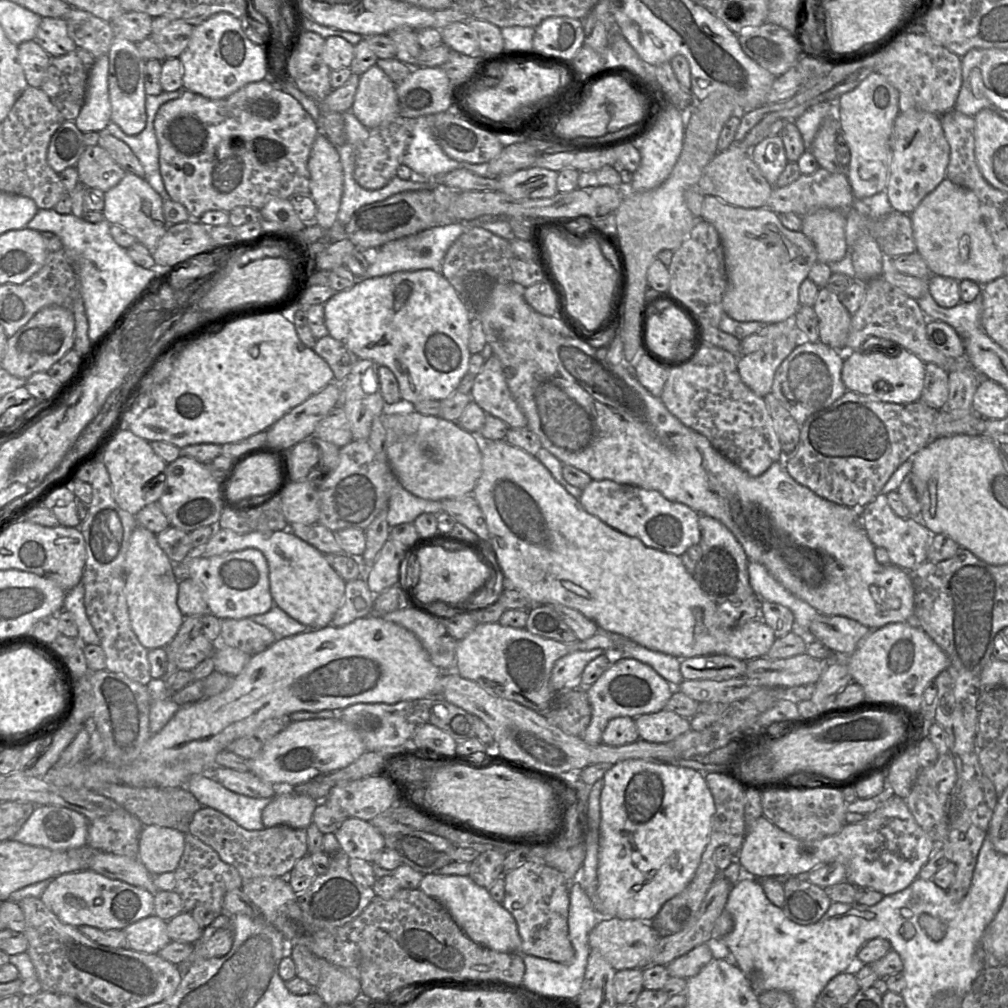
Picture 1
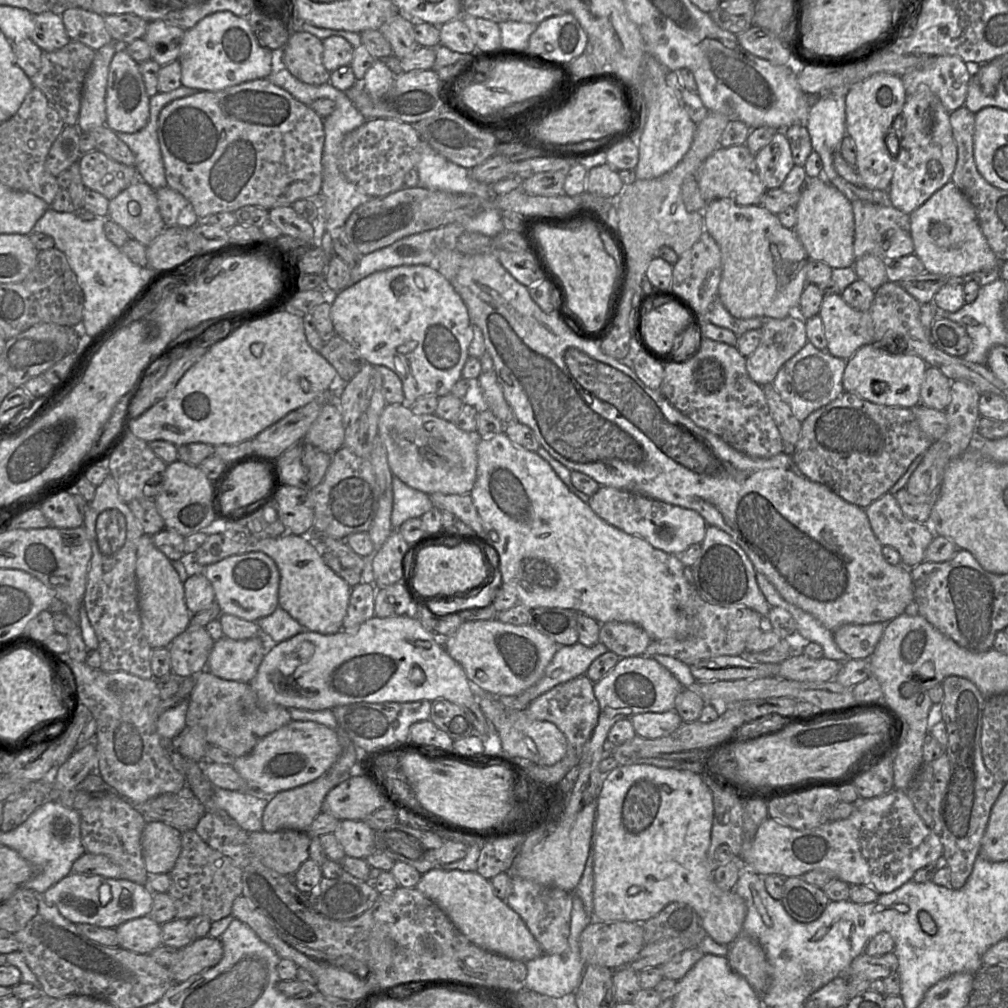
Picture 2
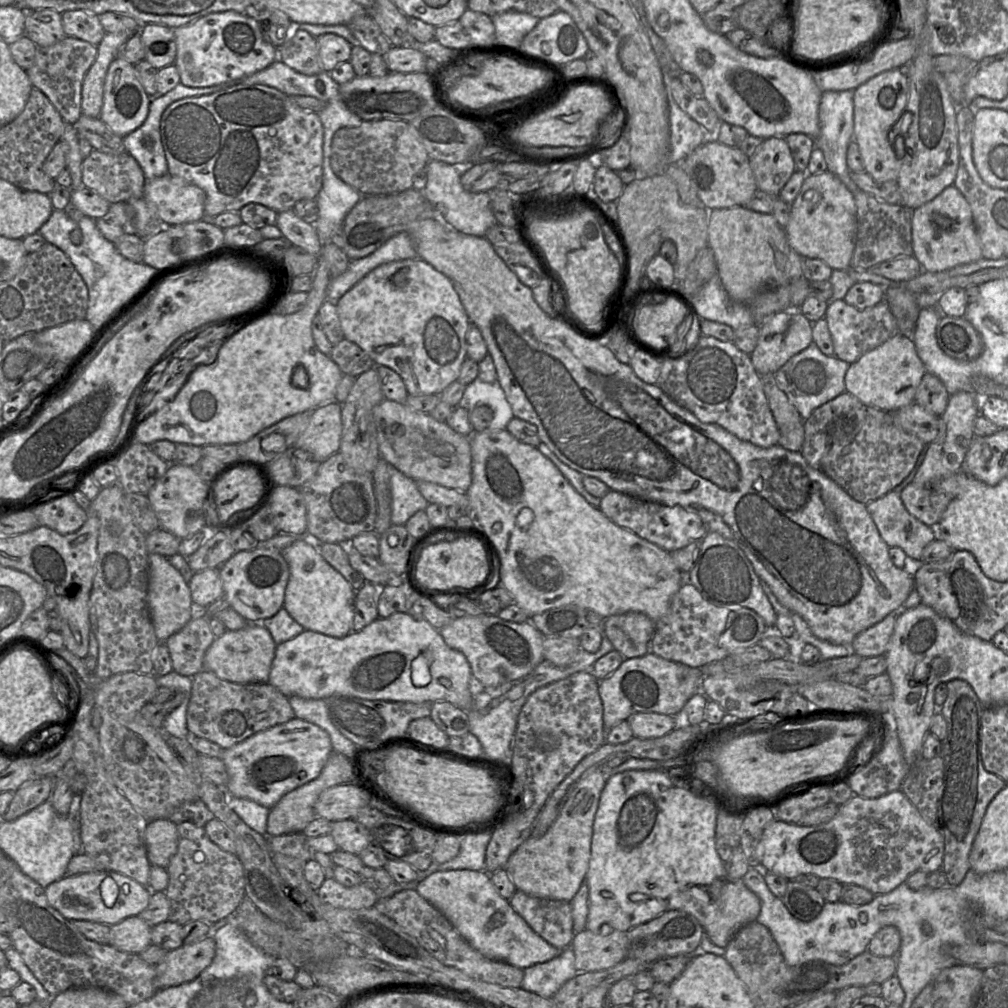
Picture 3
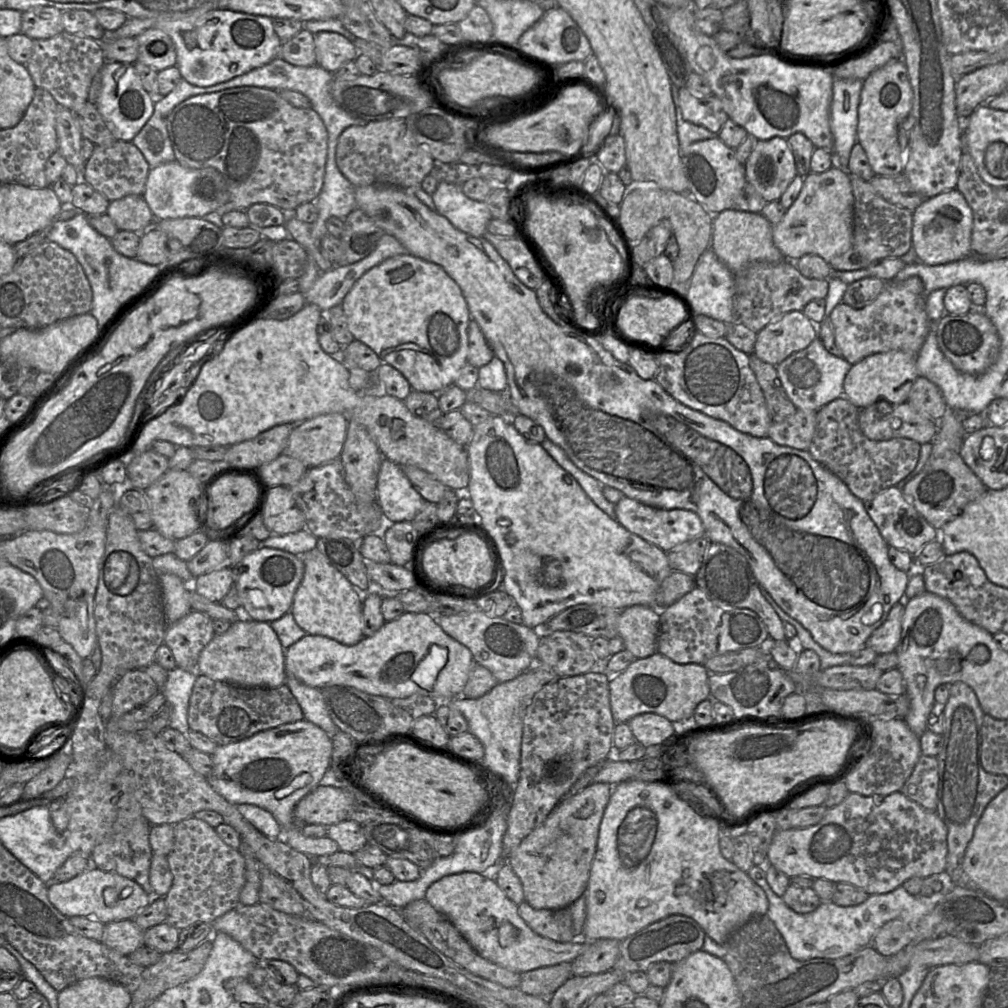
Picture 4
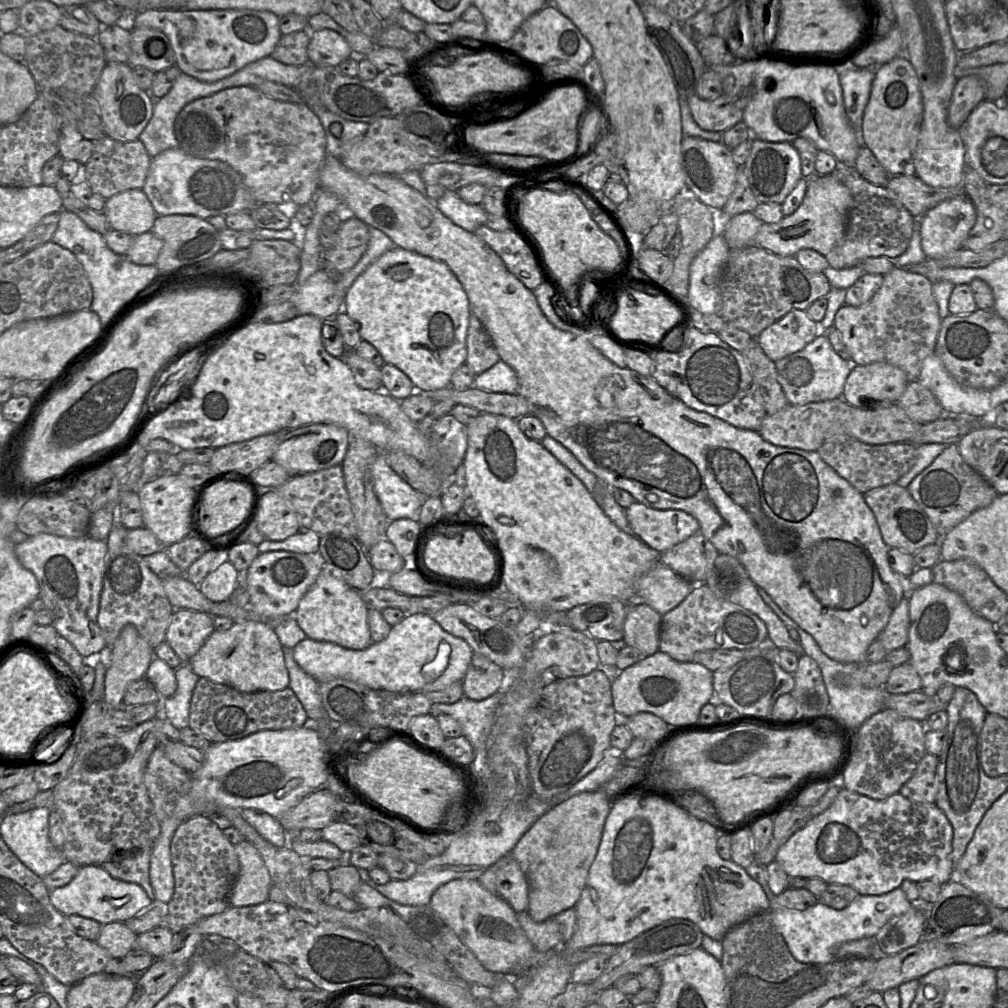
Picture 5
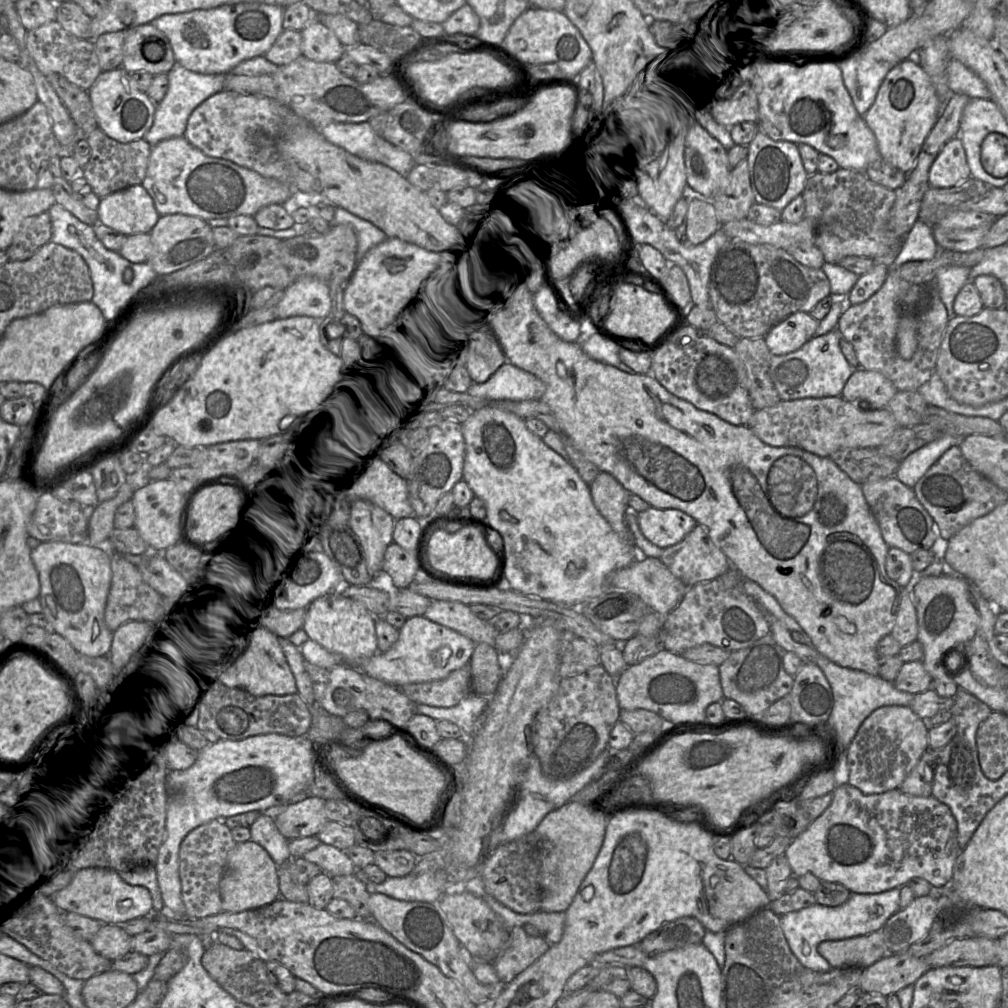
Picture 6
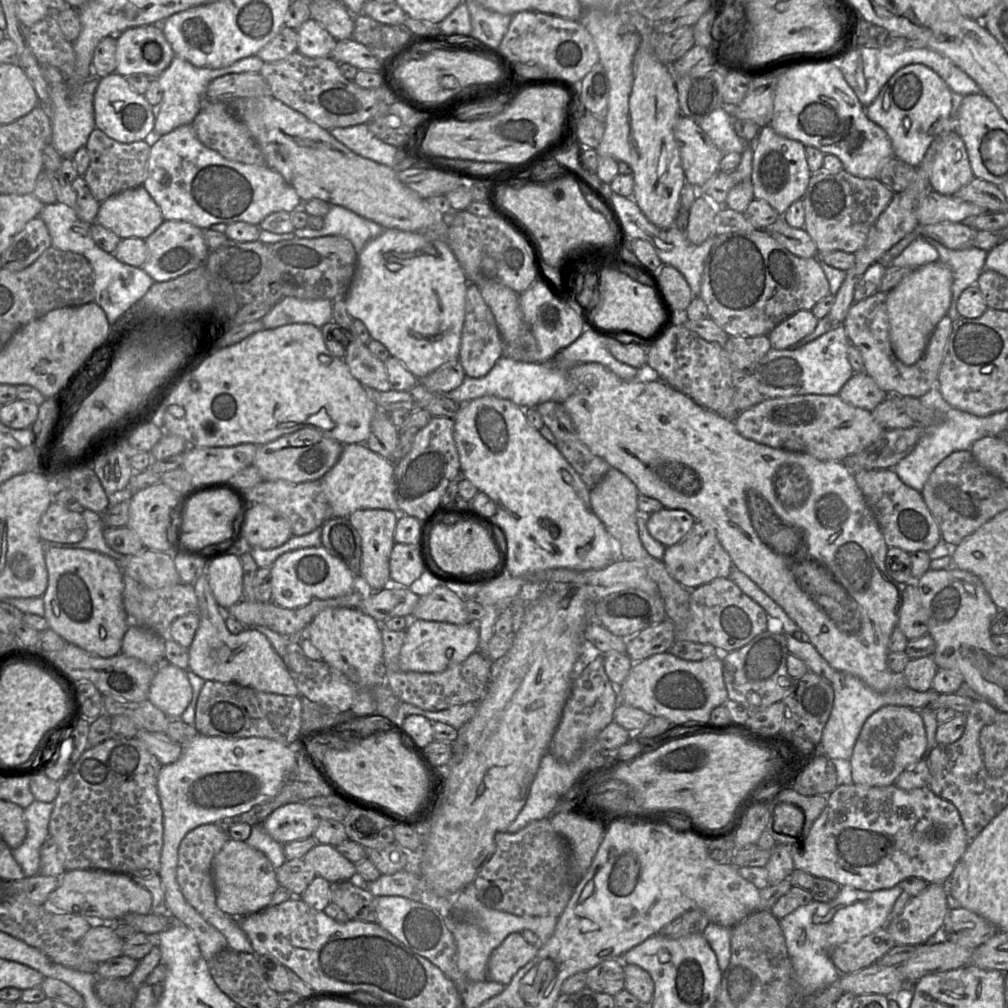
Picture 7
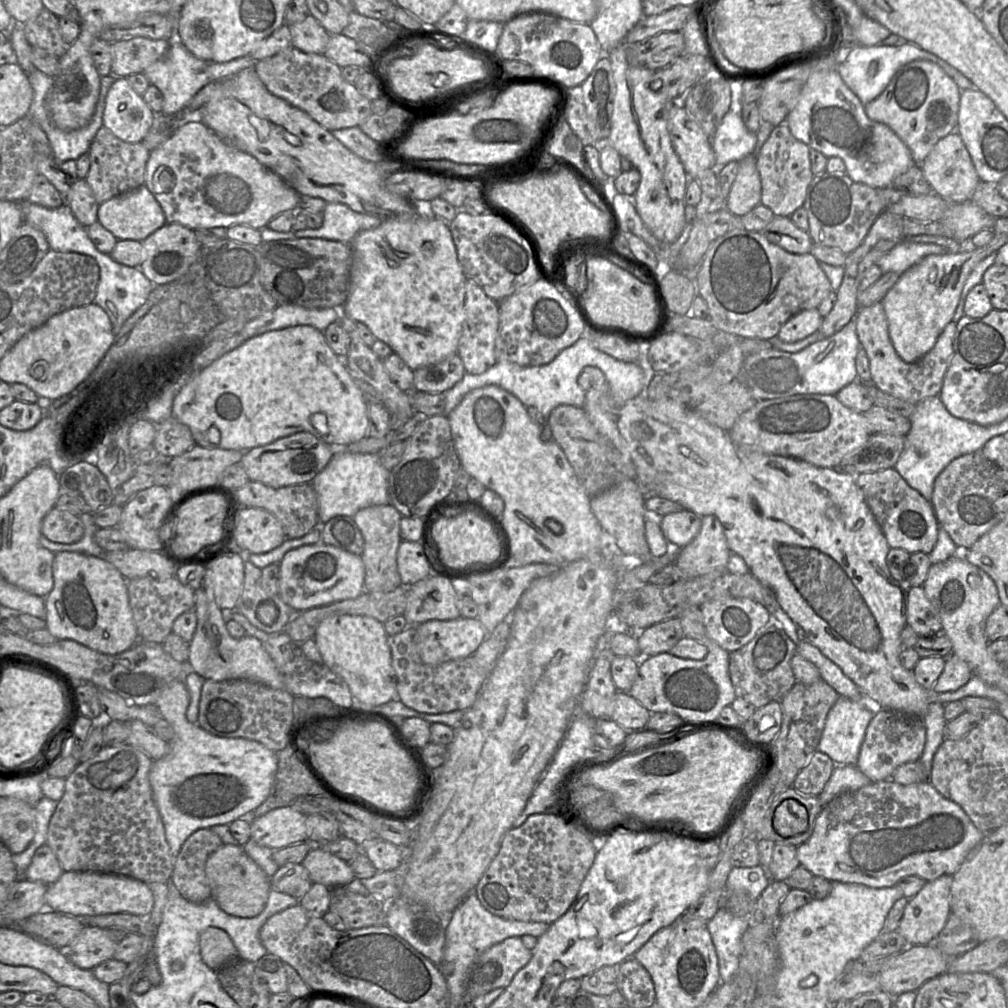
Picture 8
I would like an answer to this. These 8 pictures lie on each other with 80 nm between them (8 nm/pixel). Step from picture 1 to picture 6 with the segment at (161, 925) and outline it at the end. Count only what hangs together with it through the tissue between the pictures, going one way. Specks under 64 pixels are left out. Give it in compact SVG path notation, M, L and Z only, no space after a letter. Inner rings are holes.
M102 924L90 942L100 955L114 961L132 951L131 941L121 925Z

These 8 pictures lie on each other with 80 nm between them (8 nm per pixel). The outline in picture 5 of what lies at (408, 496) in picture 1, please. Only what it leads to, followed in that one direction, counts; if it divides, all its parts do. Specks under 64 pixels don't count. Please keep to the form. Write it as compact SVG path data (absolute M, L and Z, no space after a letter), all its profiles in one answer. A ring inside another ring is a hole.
M382 453L370 469L375 494L388 520L415 518L426 497L398 475Z

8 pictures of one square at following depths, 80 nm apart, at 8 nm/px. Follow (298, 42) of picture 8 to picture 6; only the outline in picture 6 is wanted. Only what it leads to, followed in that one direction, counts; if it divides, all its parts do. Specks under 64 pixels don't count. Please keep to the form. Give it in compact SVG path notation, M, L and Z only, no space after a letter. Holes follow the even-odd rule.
M312 19L300 31L302 56L316 62L336 63L345 55L346 47L319 20Z

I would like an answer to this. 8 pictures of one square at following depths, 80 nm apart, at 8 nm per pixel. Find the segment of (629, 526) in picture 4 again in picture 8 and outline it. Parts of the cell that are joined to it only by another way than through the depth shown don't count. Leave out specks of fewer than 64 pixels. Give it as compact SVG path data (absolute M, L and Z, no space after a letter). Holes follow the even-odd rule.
M682 509L663 516L660 528L665 539L677 552L697 536L701 529L701 518L690 510Z

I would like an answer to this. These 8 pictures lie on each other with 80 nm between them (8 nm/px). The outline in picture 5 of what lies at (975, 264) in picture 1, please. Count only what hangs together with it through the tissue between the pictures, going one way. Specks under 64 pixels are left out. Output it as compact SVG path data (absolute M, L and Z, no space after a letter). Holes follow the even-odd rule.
M962 194L945 200L917 219L921 247L928 260L937 260L963 248L976 222L976 210Z

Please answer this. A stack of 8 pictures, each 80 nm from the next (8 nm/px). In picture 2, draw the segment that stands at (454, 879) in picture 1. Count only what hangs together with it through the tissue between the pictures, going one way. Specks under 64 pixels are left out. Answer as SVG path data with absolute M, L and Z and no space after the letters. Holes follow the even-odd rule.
M435 868L422 875L416 889L437 904L454 926L478 947L525 963L543 954L522 918L506 901L495 896L490 880L478 872Z

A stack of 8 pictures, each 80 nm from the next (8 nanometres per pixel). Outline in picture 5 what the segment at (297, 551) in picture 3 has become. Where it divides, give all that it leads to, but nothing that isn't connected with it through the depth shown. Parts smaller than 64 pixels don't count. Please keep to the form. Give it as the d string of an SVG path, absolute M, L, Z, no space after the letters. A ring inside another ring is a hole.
M324 562L316 581L299 601L295 614L289 616L294 616L309 639L334 643L346 649L364 650L373 642L367 622L368 607L360 593L334 574Z

